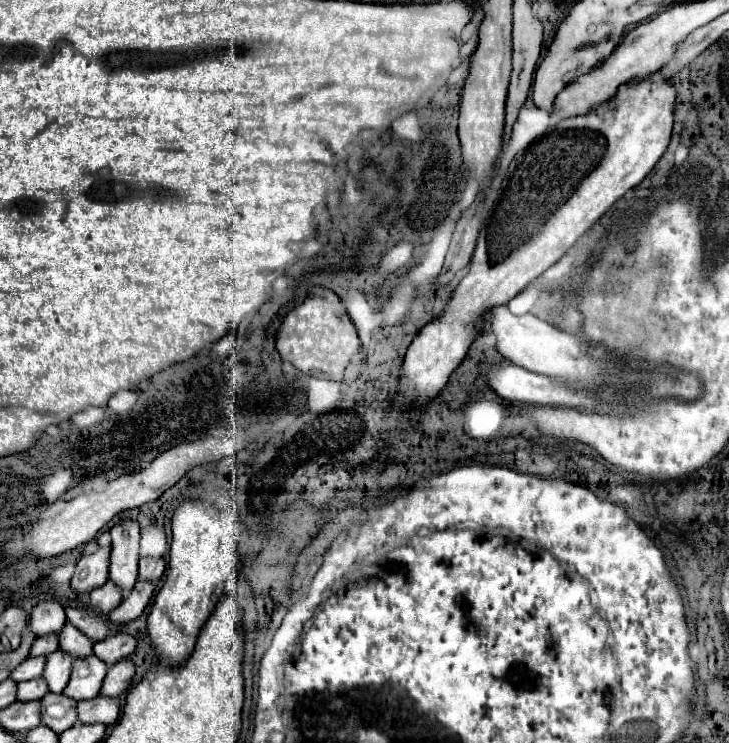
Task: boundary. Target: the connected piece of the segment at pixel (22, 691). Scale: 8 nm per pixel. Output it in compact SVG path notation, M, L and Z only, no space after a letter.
M43 679L21 681L21 685L17 683L17 701L39 701L47 693L47 683Z

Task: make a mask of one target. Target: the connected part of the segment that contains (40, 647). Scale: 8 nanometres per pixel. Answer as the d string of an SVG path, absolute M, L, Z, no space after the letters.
M45 635L45 637L39 637L35 639L33 647L31 647L31 657L47 657L51 653L55 653L59 649L59 643L57 643L57 635Z

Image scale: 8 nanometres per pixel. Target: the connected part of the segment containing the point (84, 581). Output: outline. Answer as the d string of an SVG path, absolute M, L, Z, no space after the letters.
M101 547L93 555L85 555L79 559L75 567L75 575L71 579L71 589L75 593L89 593L107 583L109 551L111 551L109 547Z

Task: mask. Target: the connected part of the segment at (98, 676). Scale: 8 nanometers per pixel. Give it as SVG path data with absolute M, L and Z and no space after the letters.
M95 655L87 657L87 659L75 659L71 681L65 687L63 695L69 699L75 699L75 701L93 699L99 695L105 675L107 675L107 665L101 659L97 659Z

